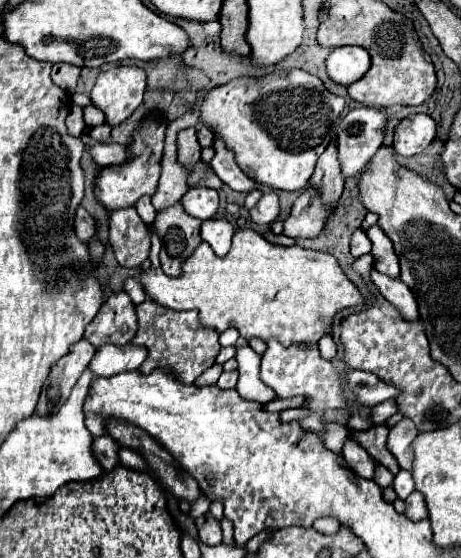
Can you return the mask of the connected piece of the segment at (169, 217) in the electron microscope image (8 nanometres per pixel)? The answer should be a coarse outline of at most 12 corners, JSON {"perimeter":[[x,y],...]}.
{"perimeter":[[179,203],[157,213],[161,269],[179,277],[201,243],[201,221]]}

